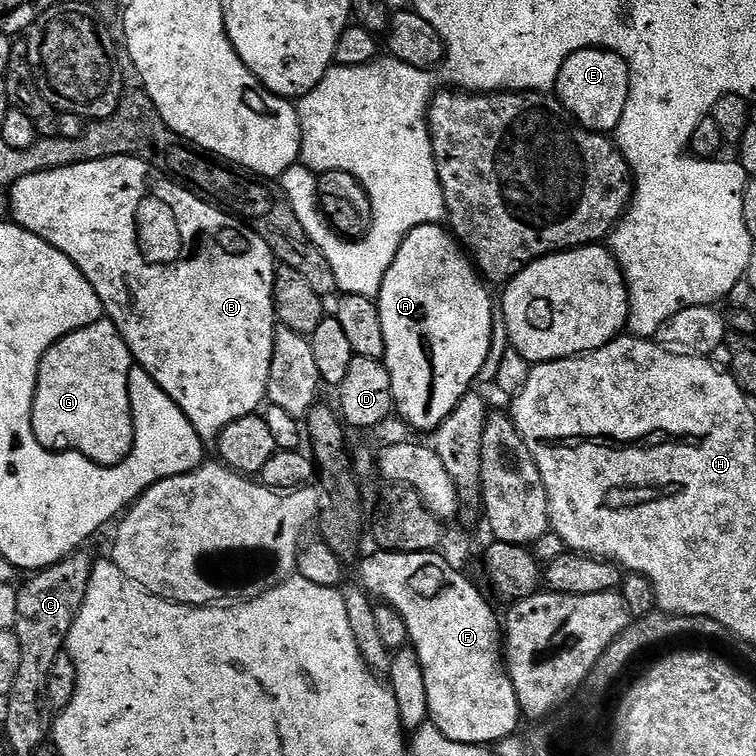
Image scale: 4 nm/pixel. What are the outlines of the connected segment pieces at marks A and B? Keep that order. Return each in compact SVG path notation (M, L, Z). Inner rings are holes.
M440 224L418 226L402 242L386 278L380 283L380 317L384 335L384 359L388 367L395 415L417 433L431 434L446 414L458 406L470 389L483 363L490 354L492 313L494 305L488 298L485 281L478 275L471 259L460 247L455 236Z
M115 156L114 158L102 158L94 162L82 162L78 166L62 166L58 170L46 170L42 174L30 174L30 178L22 178L17 184L13 184L10 189L10 216L20 227L25 228L38 238L42 238L54 246L54 250L60 250L62 254L66 254L66 258L70 258L70 262L74 262L74 266L78 266L78 270L86 278L86 282L90 282L90 286L94 286L94 294L98 294L98 298L104 307L104 316L112 320L114 326L117 327L118 334L125 340L126 346L129 347L133 361L139 367L146 370L146 374L150 374L150 378L154 378L154 382L168 395L172 401L178 406L178 410L182 410L182 414L186 414L186 418L190 422L190 426L194 426L194 430L200 435L200 439L205 442L215 441L220 431L226 426L230 426L230 422L238 422L238 418L246 418L261 411L262 405L265 403L268 394L268 379L270 378L270 358L273 354L273 336L278 327L276 319L276 307L273 304L274 278L278 261L273 256L270 246L266 246L266 242L262 238L258 238L258 234L254 234L249 228L244 227L235 216L228 215L227 212L221 212L215 204L201 200L195 192L189 192L183 184L175 179L169 178L161 169L157 168L155 163L144 161L140 156Z

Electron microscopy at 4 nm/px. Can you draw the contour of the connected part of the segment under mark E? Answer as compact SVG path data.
M604 48L578 50L566 58L562 70L556 79L554 95L562 102L564 109L574 117L588 132L615 133L618 122L622 122L622 110L626 110L626 98L630 94L630 76L628 64L617 52L607 52Z

